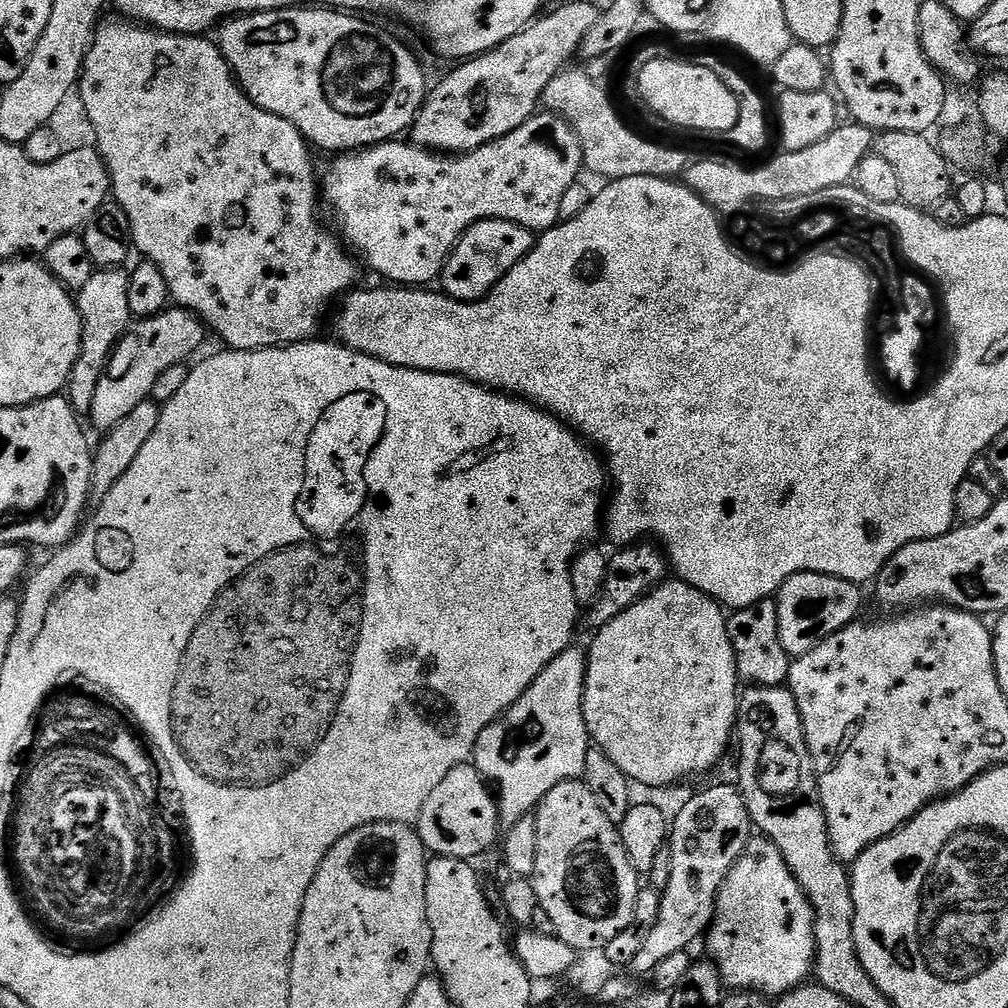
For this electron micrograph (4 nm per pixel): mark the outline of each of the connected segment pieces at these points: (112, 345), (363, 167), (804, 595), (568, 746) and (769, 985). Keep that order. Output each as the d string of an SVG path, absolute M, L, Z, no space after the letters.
M120 268L93 271L90 282L86 282L86 286L79 288L78 295L75 297L76 306L82 318L84 337L80 357L68 379L66 395L69 404L77 414L91 413L94 390L98 390L98 382L102 378L104 367L108 365L108 359L116 349L116 343L128 331L130 321L133 319L130 310L128 277L129 273Z
M537 114L532 116L518 130L506 134L500 140L494 140L490 144L483 144L481 148L474 149L473 152L463 154L437 154L427 148L418 148L411 142L389 142L387 144L373 144L370 148L357 150L347 154L340 154L328 168L328 173L322 176L322 200L328 203L328 208L332 211L332 220L336 223L335 231L342 237L343 243L361 261L365 260L374 271L380 276L385 276L385 281L396 286L428 286L432 279L439 277L444 271L444 264L448 261L448 255L452 253L456 243L461 236L477 224L479 220L509 220L515 224L520 224L523 228L531 228L533 233L543 234L549 228L555 228L561 223L560 207L562 206L562 194L570 190L572 184L577 183L579 172L582 172L582 157L580 155L580 140L576 136L576 131L561 120L560 117L551 114Z
M799 572L786 580L774 597L778 610L778 638L789 658L804 656L814 646L853 623L860 612L861 585L830 574Z
M579 646L567 648L562 654L534 678L534 682L500 717L482 734L478 734L476 749L472 752L474 767L489 785L498 793L500 823L505 829L514 826L523 816L530 816L540 807L541 802L558 786L567 780L579 780L586 766L586 754L590 747L590 737L584 717L584 683L588 673L588 658L585 649Z
M763 838L749 839L748 849L728 871L726 882L716 896L716 912L706 933L708 952L720 971L720 979L729 989L758 992L769 998L787 996L813 975L816 963L814 916L806 894L786 866L778 846Z

